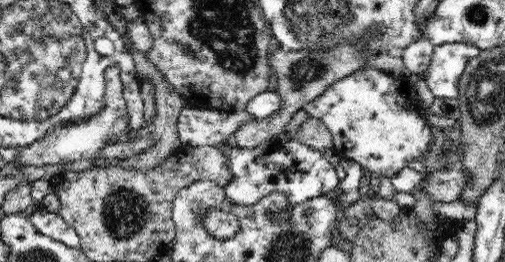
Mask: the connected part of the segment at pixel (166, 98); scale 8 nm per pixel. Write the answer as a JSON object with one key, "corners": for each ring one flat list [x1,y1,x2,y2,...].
{"corners":[[133,53,133,60,137,70,138,76,144,77,145,80,152,81,153,89,155,92,155,110,152,137,154,145,148,147,145,151,141,151,139,154,132,155,126,159,109,159,109,158,89,158,82,160,74,160,74,162,66,162,66,164,48,164,48,166,20,166,20,172,26,176,29,182,34,182,38,179,51,180,54,176,64,174,67,171,80,172,92,167,108,167,108,166,119,166,124,169,138,169,139,171,145,171,153,169,170,157,180,149,182,144,179,139,178,133,178,120,180,118,180,112,182,108,186,106,186,100,180,93,174,91,174,87,170,86,170,83,166,82,166,79,162,78,158,70,154,68,150,60,147,60,147,56,144,53]]}

